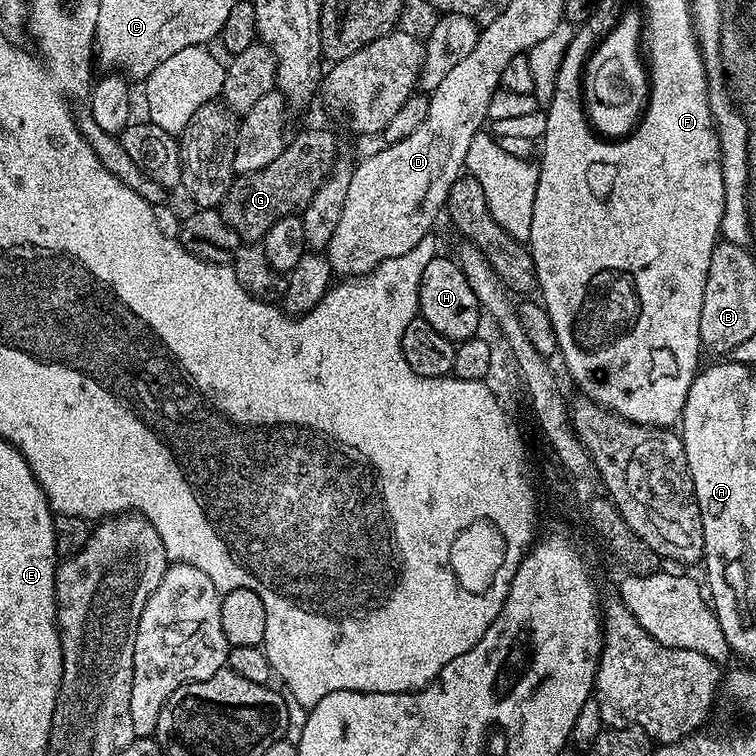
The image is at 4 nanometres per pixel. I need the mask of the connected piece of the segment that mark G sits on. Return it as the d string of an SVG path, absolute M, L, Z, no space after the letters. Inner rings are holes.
M308 128L285 143L282 154L270 162L262 170L251 176L237 176L232 181L226 198L222 201L219 211L226 222L240 235L241 241L263 241L266 230L274 226L280 218L303 213L310 198L322 186L324 179L336 165L336 136L328 128Z

